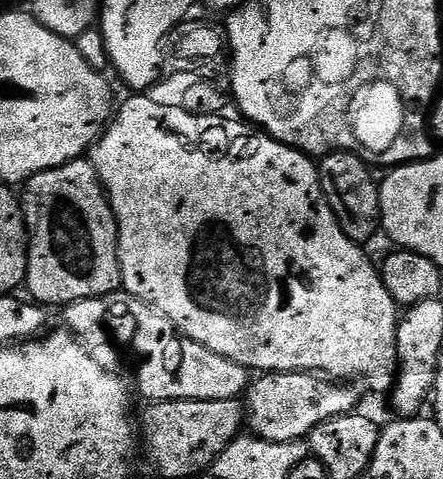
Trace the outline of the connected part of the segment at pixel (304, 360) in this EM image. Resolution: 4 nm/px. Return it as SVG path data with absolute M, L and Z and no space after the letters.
M135 93L118 104L117 110L110 123L103 128L102 135L92 146L89 152L89 161L97 169L99 180L103 183L103 188L107 190L107 200L111 203L111 208L115 214L115 220L119 223L119 264L121 265L121 277L123 278L122 290L129 295L135 295L139 299L150 303L152 307L158 309L163 315L170 317L175 324L180 336L197 341L215 353L221 353L223 357L229 357L238 363L245 365L255 373L270 373L273 371L310 371L312 373L322 373L336 381L355 381L351 379L364 379L367 387L371 391L390 392L395 386L397 372L399 370L399 353L397 351L397 329L401 318L400 308L397 306L395 298L385 289L383 276L380 268L371 264L369 256L363 252L364 248L360 244L354 243L341 229L337 217L333 213L331 206L327 204L327 198L323 195L323 187L319 183L319 169L313 162L312 156L304 155L295 147L287 147L283 143L271 143L271 139L263 139L263 135L255 135L255 131L247 131L247 127L239 127L239 123L223 123L219 119L191 119L191 115L183 115L180 111L167 111L167 107L155 107L155 103L147 103L146 97L142 93Z

